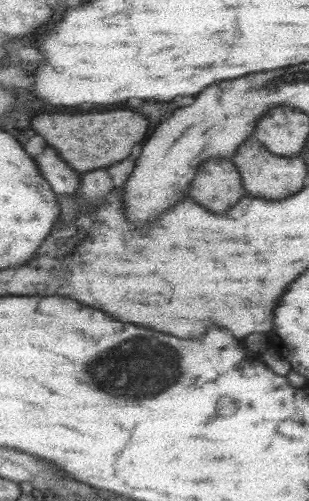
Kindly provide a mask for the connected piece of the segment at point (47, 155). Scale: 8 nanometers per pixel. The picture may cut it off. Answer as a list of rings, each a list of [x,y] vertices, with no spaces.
[[[46,150],[38,164],[42,166],[42,174],[48,180],[50,186],[54,186],[54,190],[58,194],[77,194],[81,188],[82,178],[68,162],[64,162],[56,150]]]

